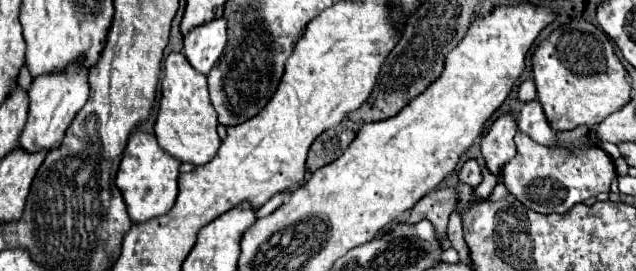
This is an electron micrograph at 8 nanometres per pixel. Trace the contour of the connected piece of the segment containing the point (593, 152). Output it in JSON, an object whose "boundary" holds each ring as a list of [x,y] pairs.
{"boundary":[[[587,126],[559,132],[557,140],[563,140],[565,146],[555,148],[537,144],[523,132],[517,132],[517,154],[501,168],[501,182],[519,202],[541,214],[565,214],[573,204],[585,202],[587,198],[601,192],[609,192],[613,178],[617,178],[613,158],[607,156],[599,146],[591,146],[585,142],[589,132],[591,130]]]}

